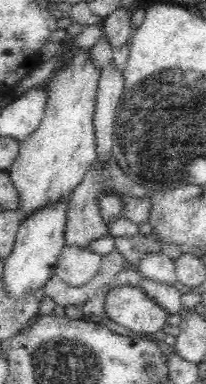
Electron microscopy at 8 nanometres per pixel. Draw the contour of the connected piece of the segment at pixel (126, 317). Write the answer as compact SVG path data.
M114 286L104 303L104 318L110 318L129 330L143 334L161 331L170 316L158 301L139 286Z

